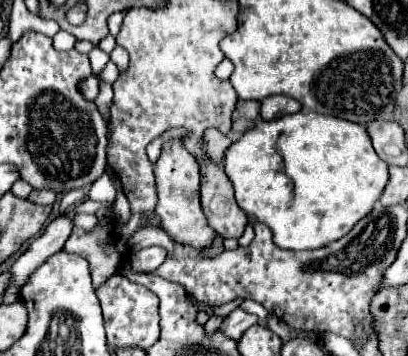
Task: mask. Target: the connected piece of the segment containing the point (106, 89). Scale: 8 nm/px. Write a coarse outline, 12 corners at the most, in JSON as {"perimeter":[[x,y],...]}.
{"perimeter":[[95,75],[99,94],[94,100],[109,128],[109,107],[113,99],[112,85]]}

